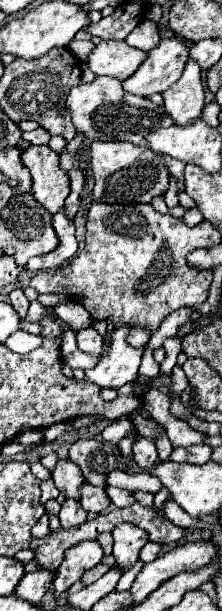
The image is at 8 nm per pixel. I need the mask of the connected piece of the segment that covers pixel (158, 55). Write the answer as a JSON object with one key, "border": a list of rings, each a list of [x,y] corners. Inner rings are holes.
{"border":[[[163,38],[147,52],[147,58],[133,76],[123,82],[123,88],[137,96],[151,96],[163,92],[181,76],[189,60],[189,44],[181,38]]]}

